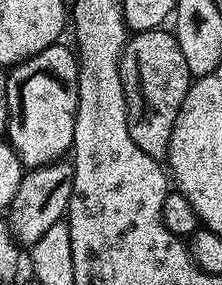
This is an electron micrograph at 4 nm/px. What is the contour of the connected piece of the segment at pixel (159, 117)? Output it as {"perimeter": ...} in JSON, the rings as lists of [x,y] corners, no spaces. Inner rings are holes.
{"perimeter":[[[162,28],[132,33],[119,60],[119,75],[125,92],[127,127],[129,136],[133,136],[133,144],[137,144],[145,156],[166,159],[177,112],[181,112],[181,104],[193,81],[174,33]]]}

